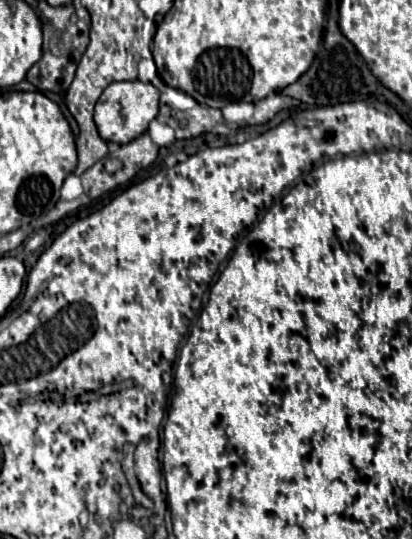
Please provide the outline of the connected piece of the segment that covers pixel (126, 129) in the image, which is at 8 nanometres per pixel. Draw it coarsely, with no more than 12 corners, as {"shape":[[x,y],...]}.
{"shape":[[113,82],[95,106],[105,142],[127,144],[159,110],[159,90]]}

